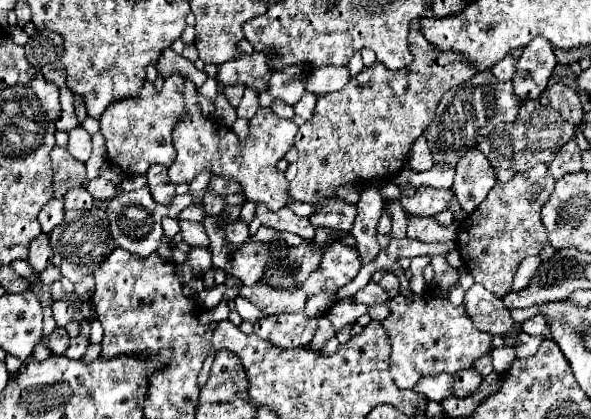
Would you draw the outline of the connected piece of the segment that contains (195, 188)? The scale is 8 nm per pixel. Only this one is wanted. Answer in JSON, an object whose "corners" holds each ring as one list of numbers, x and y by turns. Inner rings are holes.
{"corners":[[200,173,200,177,190,183,190,193,194,195,194,203,202,203,202,195,204,195,204,189,206,189,206,185,208,185,210,179,212,179,210,175]]}

